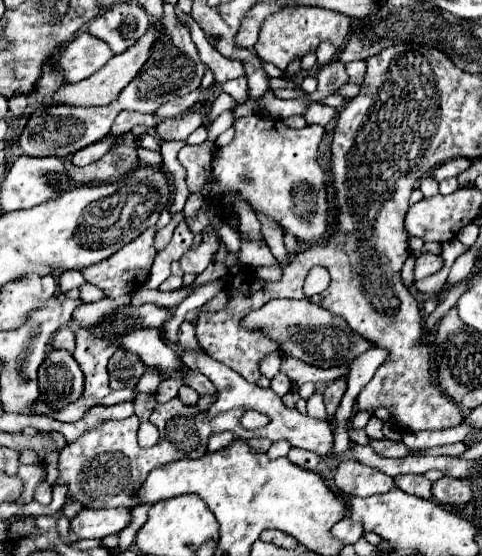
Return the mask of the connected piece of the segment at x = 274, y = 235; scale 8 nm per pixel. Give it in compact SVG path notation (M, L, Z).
M258 215L258 219L262 223L262 235L264 235L272 255L278 259L280 265L286 265L288 263L288 251L286 251L286 247L282 243L282 239L284 239L282 229L276 229L276 225L272 225L272 221L268 221L268 217Z

